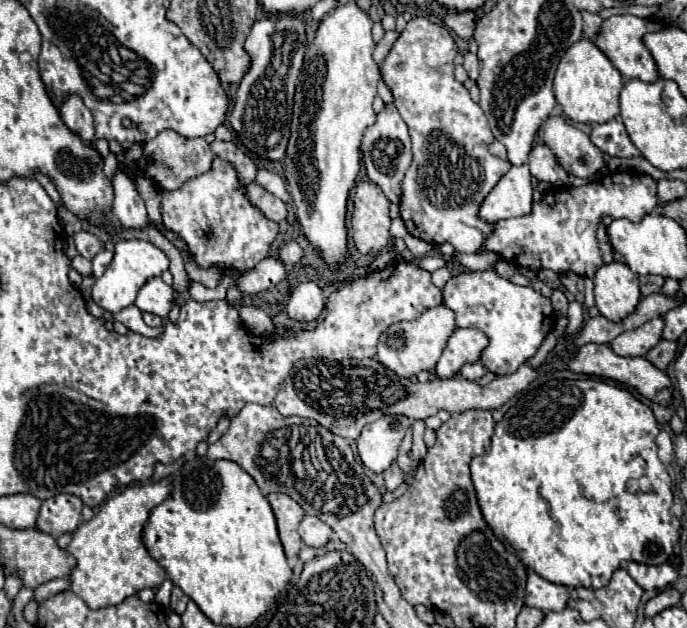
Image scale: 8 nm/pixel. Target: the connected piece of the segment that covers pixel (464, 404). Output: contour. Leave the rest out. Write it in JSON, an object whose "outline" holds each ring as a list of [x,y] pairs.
{"outline":[[[373,358],[363,360],[301,360],[293,366],[287,378],[287,386],[277,394],[273,406],[283,416],[303,416],[317,420],[323,428],[331,430],[337,436],[355,440],[365,424],[375,422],[381,414],[403,414],[409,420],[425,420],[435,416],[439,410],[447,412],[465,412],[465,410],[495,410],[501,408],[509,398],[519,394],[531,380],[539,374],[529,364],[523,364],[517,372],[509,376],[497,376],[491,384],[479,386],[461,376],[453,378],[433,378],[425,384],[399,378],[389,368],[379,364]]]}

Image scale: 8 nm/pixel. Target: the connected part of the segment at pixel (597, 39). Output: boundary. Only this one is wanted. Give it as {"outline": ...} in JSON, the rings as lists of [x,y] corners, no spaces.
{"outline":[[[621,14],[621,16],[609,16],[603,20],[599,32],[591,38],[593,44],[613,62],[613,66],[627,78],[639,78],[643,82],[653,82],[657,80],[657,66],[649,54],[649,50],[645,48],[643,44],[643,34],[645,32],[655,32],[659,30],[663,24],[659,20],[653,20],[653,18],[637,18],[637,16],[631,16],[631,14]]]}

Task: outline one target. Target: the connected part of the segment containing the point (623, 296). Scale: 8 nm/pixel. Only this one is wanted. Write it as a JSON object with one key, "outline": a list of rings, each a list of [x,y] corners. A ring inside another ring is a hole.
{"outline":[[[623,262],[601,264],[595,272],[595,306],[609,320],[623,320],[641,300],[637,274]]]}

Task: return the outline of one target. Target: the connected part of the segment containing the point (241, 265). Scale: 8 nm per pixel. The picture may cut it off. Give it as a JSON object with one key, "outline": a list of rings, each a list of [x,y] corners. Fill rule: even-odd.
{"outline":[[[215,158],[207,174],[191,178],[175,192],[163,192],[161,214],[163,224],[187,242],[191,256],[203,268],[221,266],[247,272],[267,258],[269,246],[277,236],[277,224],[249,204],[245,188],[237,180],[237,172],[221,158]]]}

